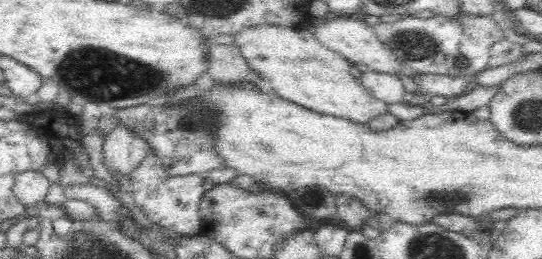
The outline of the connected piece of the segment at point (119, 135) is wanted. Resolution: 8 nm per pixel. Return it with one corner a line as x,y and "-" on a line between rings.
119,124
105,136
101,161
111,173
121,173
123,177
127,177
147,152
149,152
147,142
133,134
131,128

